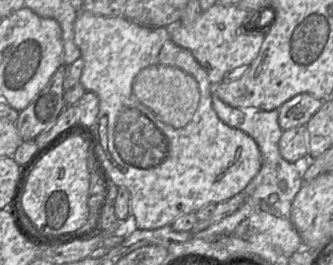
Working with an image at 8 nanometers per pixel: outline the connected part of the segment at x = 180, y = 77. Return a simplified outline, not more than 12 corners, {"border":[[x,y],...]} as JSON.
{"border":[[151,65],[132,92],[163,123],[182,128],[200,101],[196,79]]}

